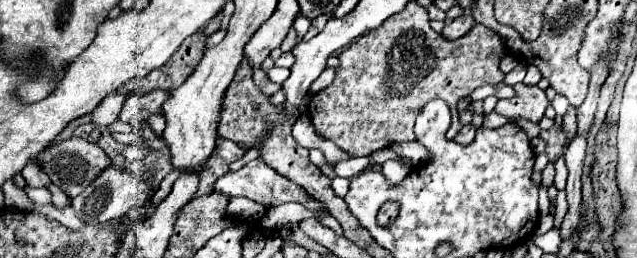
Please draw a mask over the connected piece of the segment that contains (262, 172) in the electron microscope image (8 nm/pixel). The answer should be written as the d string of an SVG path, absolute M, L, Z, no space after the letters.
M253 159L253 161L249 161L249 163L243 165L237 173L229 171L227 175L223 175L223 177L215 183L215 191L219 191L219 193L241 193L243 197L247 197L247 199L251 199L251 201L257 201L257 203L261 203L261 205L265 205L265 207L277 207L277 205L295 201L295 203L305 205L305 207L311 209L311 211L315 211L315 209L323 209L323 211L325 211L325 207L323 207L321 203L309 201L309 199L305 197L305 191L303 191L299 185L291 183L289 179L285 179L283 175L279 175L275 169L267 167L267 163L263 163L263 159Z

